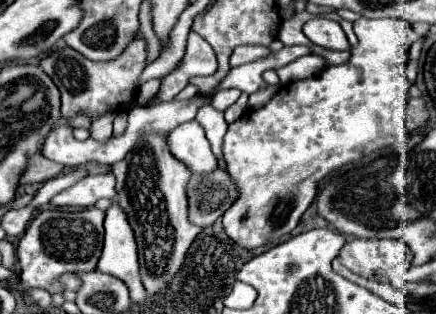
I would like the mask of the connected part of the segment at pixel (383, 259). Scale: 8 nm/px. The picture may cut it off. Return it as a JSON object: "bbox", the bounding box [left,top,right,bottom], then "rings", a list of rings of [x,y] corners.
{"bbox":[338,240,412,284],"rings":[[[348,240],[338,258],[350,272],[388,284],[398,284],[412,266],[412,252],[400,240]]]}

